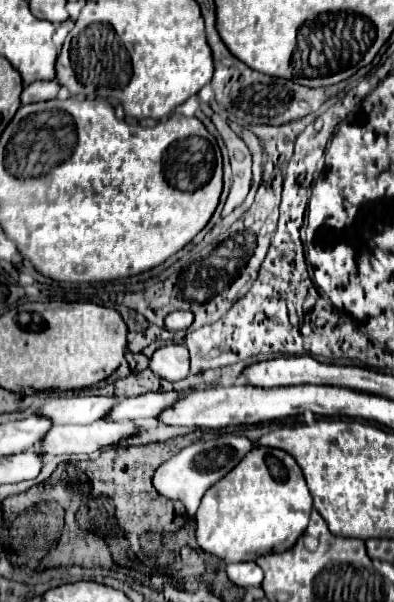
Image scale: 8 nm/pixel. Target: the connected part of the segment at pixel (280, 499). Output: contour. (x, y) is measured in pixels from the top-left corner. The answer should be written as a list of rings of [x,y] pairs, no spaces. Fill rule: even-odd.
[[[257,446],[201,498],[195,514],[197,544],[225,562],[247,562],[267,552],[289,550],[305,532],[311,510],[311,494],[293,456]]]

